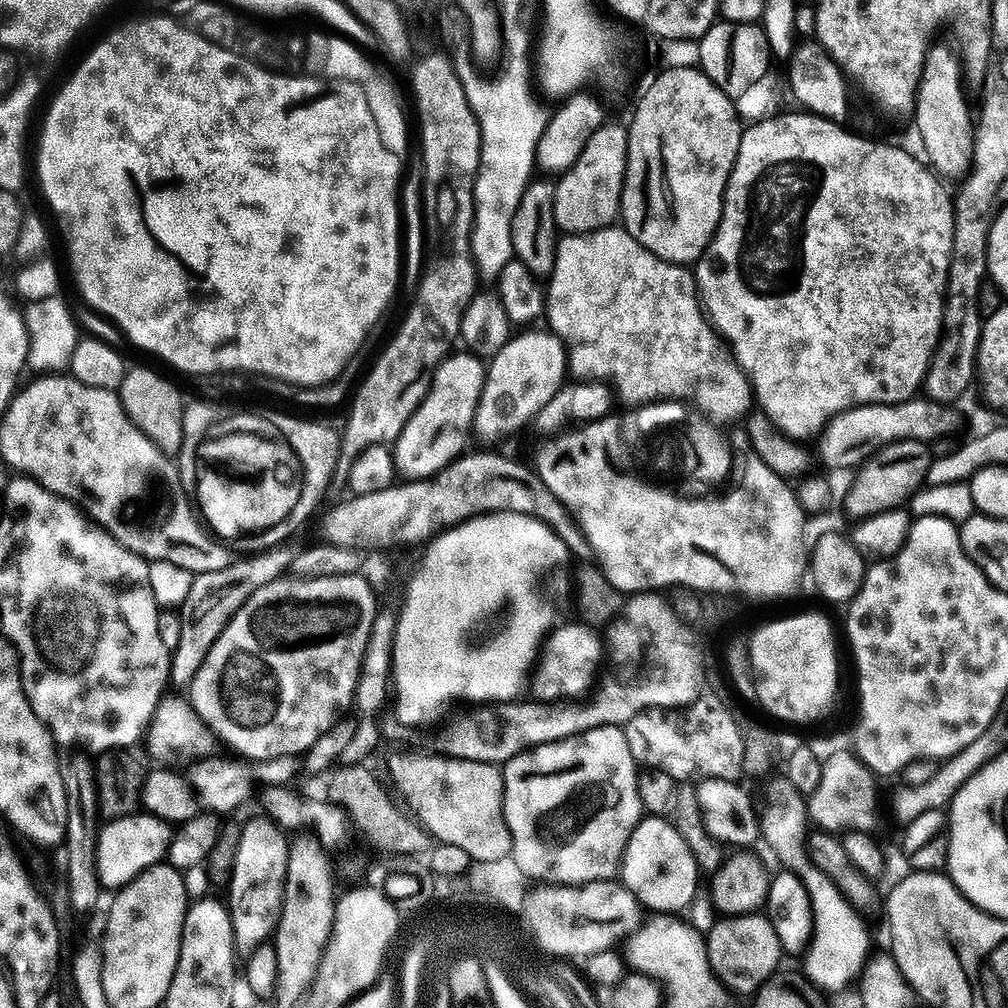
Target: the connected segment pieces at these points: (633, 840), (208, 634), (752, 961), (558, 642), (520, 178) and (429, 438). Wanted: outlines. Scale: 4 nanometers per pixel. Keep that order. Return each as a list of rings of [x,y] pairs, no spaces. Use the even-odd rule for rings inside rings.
[[[651,814],[645,815],[630,834],[620,858],[618,876],[652,914],[683,913],[697,898],[696,883],[702,879],[694,854],[690,854],[690,846],[686,846],[675,824],[671,819]]]
[[[281,542],[273,548],[265,548],[255,554],[233,559],[232,563],[222,570],[197,572],[193,575],[190,594],[186,594],[178,609],[182,635],[178,638],[178,646],[170,652],[168,678],[173,689],[187,689],[191,685],[206,654],[212,649],[212,643],[220,637],[230,618],[234,618],[234,614],[246,603],[250,594],[254,594],[254,590],[262,590],[266,582],[281,579],[291,569],[292,560],[297,553],[298,548],[292,545],[292,542]]]
[[[764,914],[727,916],[715,921],[706,933],[708,961],[717,980],[729,993],[755,994],[770,977],[777,975],[782,951],[774,926]]]
[[[583,622],[568,624],[564,629],[553,631],[547,637],[546,643],[542,648],[542,655],[538,660],[538,669],[535,671],[536,690],[540,694],[539,699],[544,702],[556,702],[566,696],[566,698],[576,698],[576,688],[582,689],[585,693],[593,687],[588,680],[588,676],[598,676],[600,659],[603,661],[606,656],[606,644],[599,631],[593,630]]]
[[[508,58],[493,71],[492,76],[480,76],[476,80],[464,80],[466,98],[472,107],[472,113],[480,123],[480,168],[476,172],[476,185],[472,191],[472,261],[481,277],[499,277],[502,266],[514,259],[512,250],[512,219],[514,210],[518,210],[518,202],[533,179],[532,168],[537,167],[536,147],[538,138],[542,138],[542,130],[548,124],[549,109],[540,105],[538,97],[532,93],[534,72],[529,61]]]
[[[456,350],[444,357],[444,361],[436,368],[432,385],[428,387],[427,396],[416,407],[414,414],[406,422],[402,434],[394,442],[394,463],[401,477],[427,478],[433,476],[435,472],[440,472],[451,460],[455,460],[469,447],[467,446],[468,435],[473,435],[474,432],[476,407],[484,389],[485,371],[485,361],[467,350]]]

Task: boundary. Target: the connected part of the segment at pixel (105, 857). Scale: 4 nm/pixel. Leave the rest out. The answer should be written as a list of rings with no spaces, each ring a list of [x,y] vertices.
[[[131,814],[107,821],[96,838],[96,872],[101,885],[105,889],[119,890],[142,870],[161,863],[172,841],[172,833],[168,821],[147,814]]]

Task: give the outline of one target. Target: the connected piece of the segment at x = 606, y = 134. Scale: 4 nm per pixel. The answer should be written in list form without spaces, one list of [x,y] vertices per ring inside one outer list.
[[[605,122],[590,134],[582,154],[555,181],[554,218],[561,233],[596,232],[617,223],[627,157],[628,129],[623,123]]]

